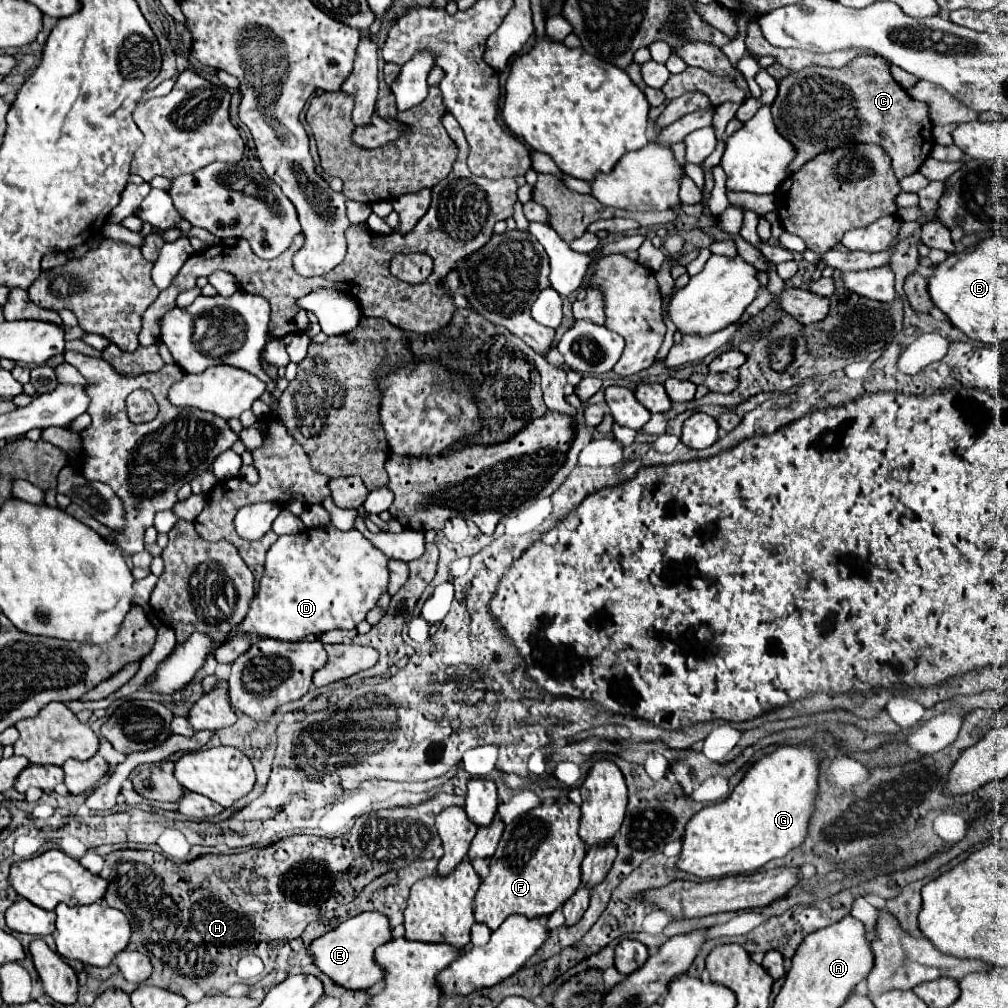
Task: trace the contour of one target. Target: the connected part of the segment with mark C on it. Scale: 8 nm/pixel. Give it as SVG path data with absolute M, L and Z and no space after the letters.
M857 56L843 68L807 66L799 72L791 72L779 82L779 94L771 108L779 134L795 148L795 158L787 168L789 174L827 150L863 142L881 146L891 158L895 176L903 180L919 170L935 144L929 106L909 98L891 78L889 64L879 56Z

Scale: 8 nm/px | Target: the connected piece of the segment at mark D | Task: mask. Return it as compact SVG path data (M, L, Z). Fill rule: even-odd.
M327 526L279 536L267 552L259 592L239 630L289 642L335 628L351 630L365 620L365 614L387 590L387 560L359 530L341 532Z

